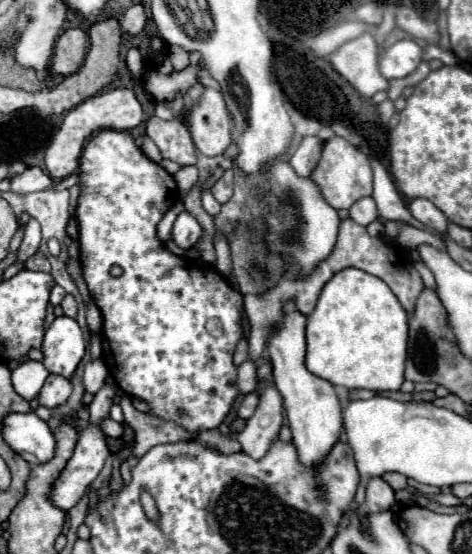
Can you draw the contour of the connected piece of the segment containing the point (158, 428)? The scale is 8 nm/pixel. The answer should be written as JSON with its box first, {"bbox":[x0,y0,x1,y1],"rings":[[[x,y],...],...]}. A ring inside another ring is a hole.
{"bbox":[120,397,194,457],"rings":[[[122,397],[120,407],[122,407],[122,413],[124,413],[124,423],[128,427],[132,427],[134,433],[136,433],[136,445],[134,445],[136,457],[142,457],[154,445],[178,443],[178,441],[194,437],[194,433],[184,431],[184,427],[180,427],[174,421],[164,421],[160,417],[136,411],[132,401],[126,399],[126,397]]]}

